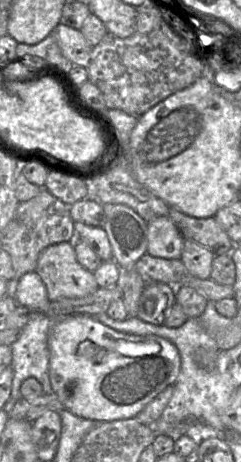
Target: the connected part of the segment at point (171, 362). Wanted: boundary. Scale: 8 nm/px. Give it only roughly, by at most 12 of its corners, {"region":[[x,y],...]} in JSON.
{"region":[[86,314],[50,330],[65,409],[134,418],[175,384],[179,350]]}

